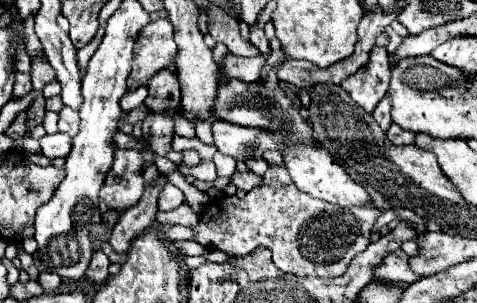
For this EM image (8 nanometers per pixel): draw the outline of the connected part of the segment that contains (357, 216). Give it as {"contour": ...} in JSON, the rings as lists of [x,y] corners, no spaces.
{"contour":[[[270,166],[262,176],[264,184],[260,188],[250,190],[244,198],[236,196],[222,196],[212,200],[200,216],[200,222],[194,226],[196,240],[202,246],[214,246],[230,256],[248,256],[254,246],[266,246],[272,252],[274,264],[288,274],[310,278],[336,278],[342,276],[352,262],[352,258],[366,250],[370,244],[370,230],[380,212],[376,208],[338,208],[324,200],[312,198],[300,192],[286,168]]]}

